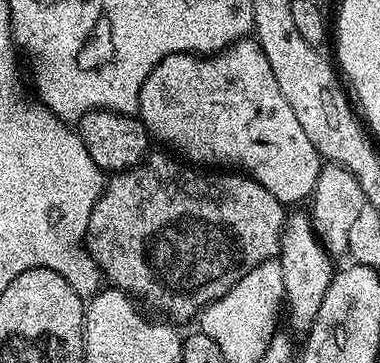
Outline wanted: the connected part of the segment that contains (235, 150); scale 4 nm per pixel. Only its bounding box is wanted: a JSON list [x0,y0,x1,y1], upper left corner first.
[138,37,322,204]

